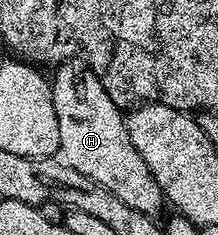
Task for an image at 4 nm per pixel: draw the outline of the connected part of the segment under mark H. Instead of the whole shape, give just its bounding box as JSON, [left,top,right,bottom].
[51,60,167,215]

